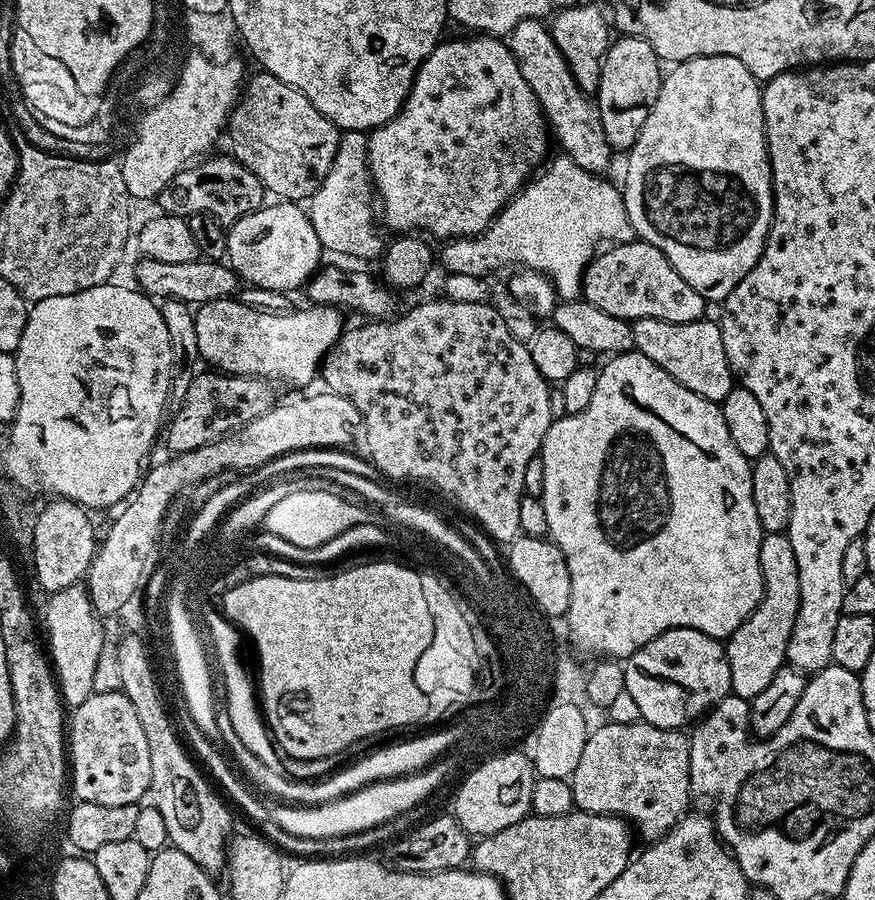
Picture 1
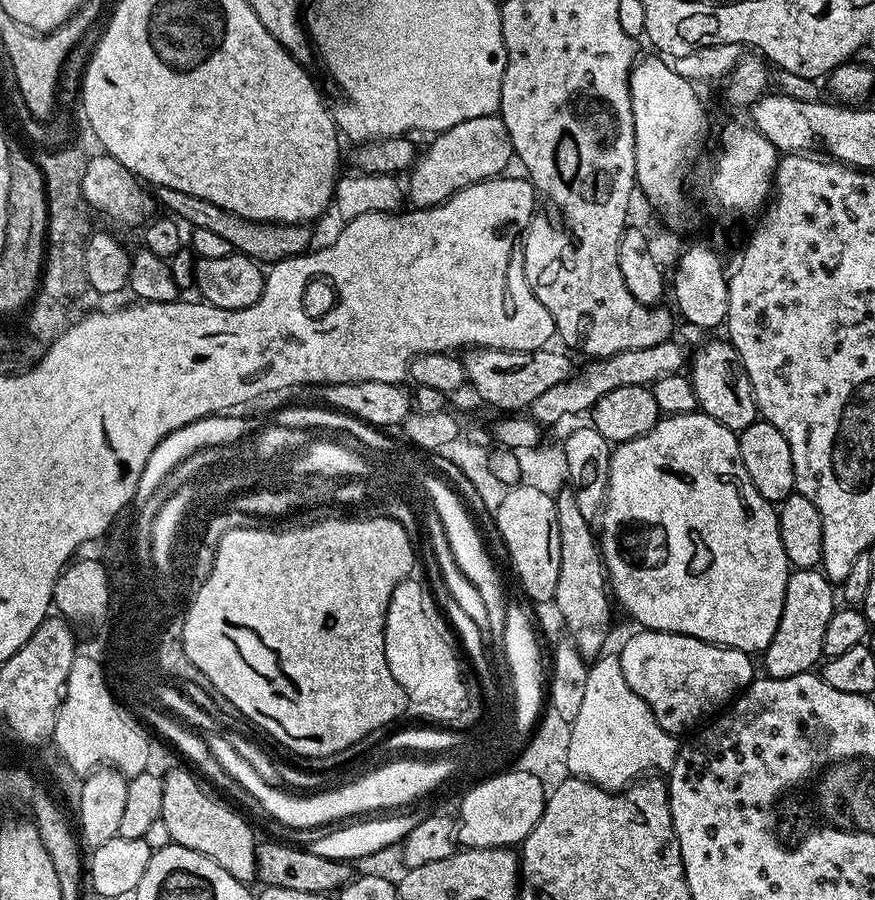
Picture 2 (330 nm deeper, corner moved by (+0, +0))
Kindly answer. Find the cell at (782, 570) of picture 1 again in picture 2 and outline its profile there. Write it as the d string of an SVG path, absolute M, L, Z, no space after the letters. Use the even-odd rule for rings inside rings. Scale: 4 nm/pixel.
M819 567L789 571L782 618L778 622L778 630L774 630L774 638L770 638L770 646L762 653L764 668L768 671L765 672L767 679L781 680L811 672L821 663L824 656L822 637L826 635L826 622L830 622L838 607L838 596L837 593L836 596L832 593L832 588L833 581Z

